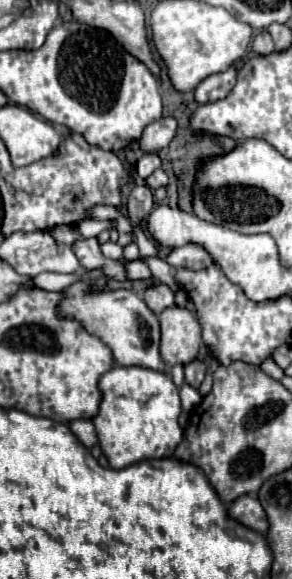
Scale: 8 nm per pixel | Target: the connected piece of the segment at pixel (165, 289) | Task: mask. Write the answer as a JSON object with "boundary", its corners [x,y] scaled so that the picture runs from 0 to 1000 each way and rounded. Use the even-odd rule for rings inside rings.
{"boundary":[[[527,485],[514,496],[493,499],[486,516],[500,520],[500,527],[534,544],[548,544],[568,530],[596,527],[596,506],[589,506],[589,499],[575,492],[562,492],[562,489],[541,489],[541,485]]]}

